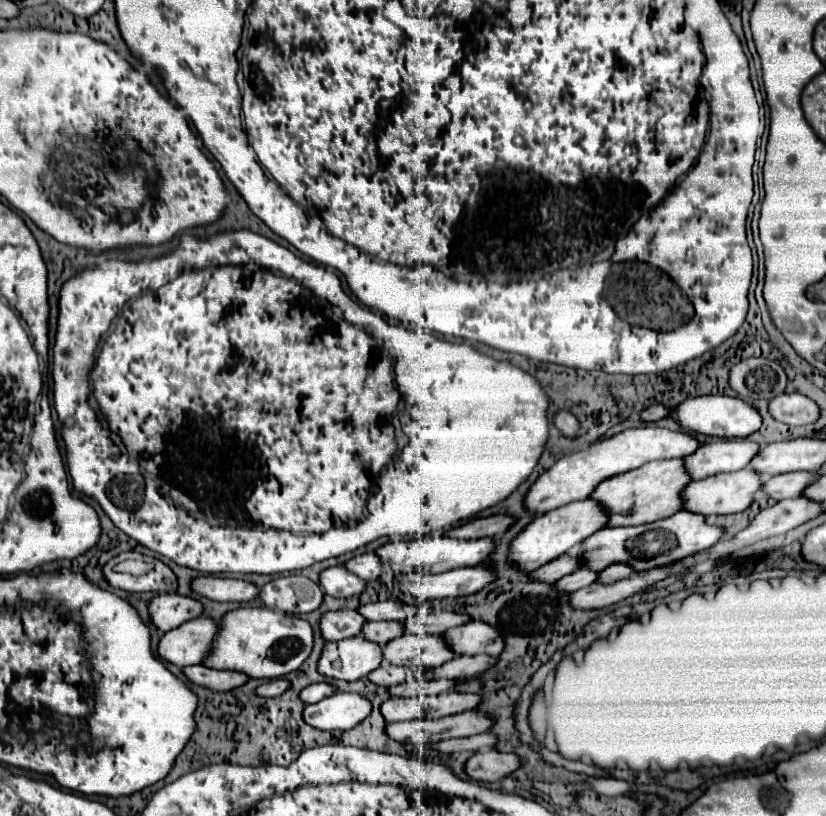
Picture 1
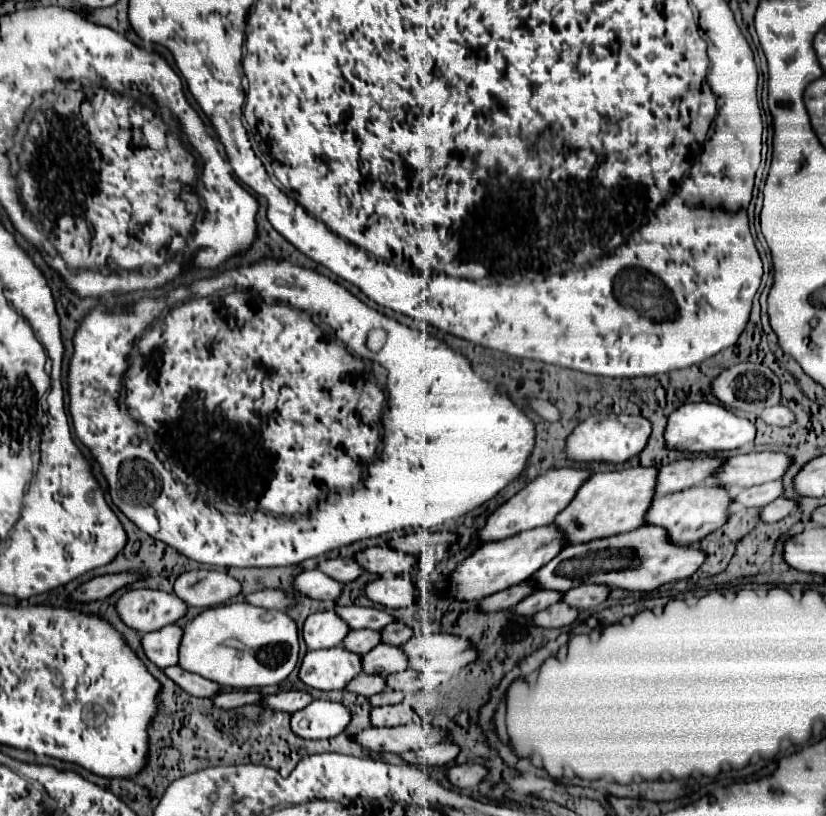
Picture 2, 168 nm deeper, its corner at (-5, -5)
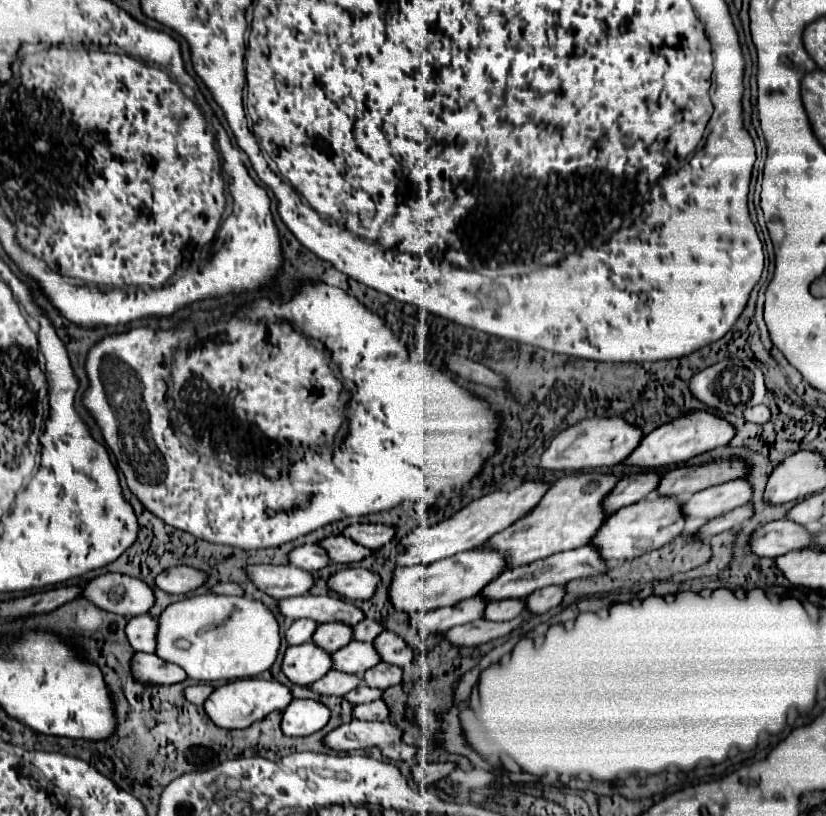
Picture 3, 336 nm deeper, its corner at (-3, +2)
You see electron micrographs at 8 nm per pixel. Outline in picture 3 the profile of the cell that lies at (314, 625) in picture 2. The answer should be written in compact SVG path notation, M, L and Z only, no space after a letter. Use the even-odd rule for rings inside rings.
M299 618L289 626L289 630L285 632L285 638L289 644L305 644L313 640L313 634L317 628L319 628L319 622L311 618Z

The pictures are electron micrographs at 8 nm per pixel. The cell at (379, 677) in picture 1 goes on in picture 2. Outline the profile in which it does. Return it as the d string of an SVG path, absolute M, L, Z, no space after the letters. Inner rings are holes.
M357 675L357 679L353 679L349 683L349 687L345 687L345 691L353 691L355 695L365 695L371 697L375 693L381 693L385 689L385 679L379 675Z

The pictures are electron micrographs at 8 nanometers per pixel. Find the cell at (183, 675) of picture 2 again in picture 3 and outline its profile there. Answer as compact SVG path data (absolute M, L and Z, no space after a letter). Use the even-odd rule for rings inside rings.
M137 652L131 670L135 672L135 676L151 684L177 684L187 680L187 674L183 672L183 668L179 668L177 664L159 660L159 656L155 654Z

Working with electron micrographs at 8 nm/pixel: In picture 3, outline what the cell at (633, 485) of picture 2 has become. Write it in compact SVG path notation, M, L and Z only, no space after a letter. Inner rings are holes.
M577 472L555 480L539 506L529 512L525 520L519 520L515 526L495 534L495 538L489 540L489 546L495 546L495 550L503 552L503 556L509 556L509 568L517 568L527 562L589 544L607 520L605 500L621 478L621 474L611 472Z

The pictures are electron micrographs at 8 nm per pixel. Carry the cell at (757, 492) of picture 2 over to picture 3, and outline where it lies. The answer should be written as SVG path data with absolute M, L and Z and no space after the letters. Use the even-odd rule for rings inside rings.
M733 480L727 484L711 486L697 492L683 502L683 514L687 518L717 518L731 512L737 506L751 502L753 486L747 480Z

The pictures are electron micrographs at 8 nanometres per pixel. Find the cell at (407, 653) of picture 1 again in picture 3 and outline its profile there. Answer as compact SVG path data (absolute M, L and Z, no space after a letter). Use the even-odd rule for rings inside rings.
M351 642L347 648L333 652L335 670L349 672L349 674L363 674L365 670L373 668L381 662L377 648L371 642Z

